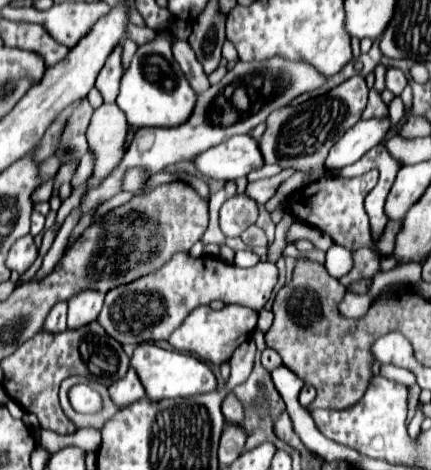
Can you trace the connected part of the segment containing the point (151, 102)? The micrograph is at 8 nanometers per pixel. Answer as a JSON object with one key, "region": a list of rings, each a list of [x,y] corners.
{"region":[[[160,33],[154,41],[140,45],[130,69],[124,73],[120,83],[120,95],[116,99],[118,107],[124,111],[128,123],[136,129],[140,127],[178,127],[190,119],[190,111],[194,109],[196,93],[190,83],[182,75],[174,55],[172,55],[172,39],[166,33]]]}

